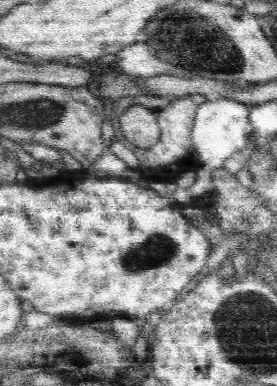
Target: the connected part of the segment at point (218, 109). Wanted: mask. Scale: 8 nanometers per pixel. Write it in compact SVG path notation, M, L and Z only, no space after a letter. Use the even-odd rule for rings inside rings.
M219 98L215 101L204 101L198 105L192 127L193 148L198 153L201 165L196 169L196 182L190 188L178 188L169 192L166 199L171 203L187 205L193 198L204 197L213 192L211 174L223 166L224 161L234 152L247 146L248 134L252 127L249 121L250 106L241 102Z

